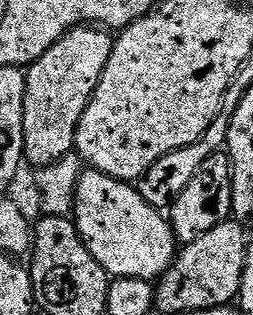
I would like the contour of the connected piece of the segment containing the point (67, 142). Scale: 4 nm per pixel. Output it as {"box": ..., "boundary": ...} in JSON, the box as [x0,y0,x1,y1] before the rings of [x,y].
{"box":[23,25,114,168],"boundary":[[[96,25],[77,27],[29,64],[25,71],[23,145],[25,159],[33,162],[34,168],[51,165],[74,150],[77,126],[103,77],[103,69],[107,69],[114,42],[108,30]]]}

